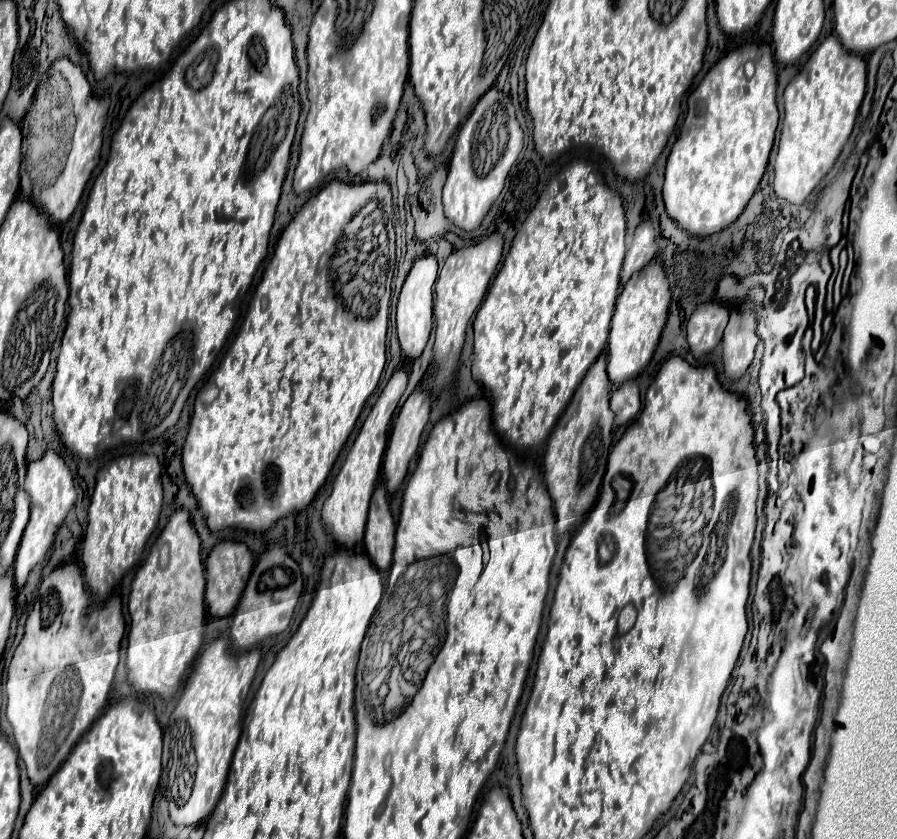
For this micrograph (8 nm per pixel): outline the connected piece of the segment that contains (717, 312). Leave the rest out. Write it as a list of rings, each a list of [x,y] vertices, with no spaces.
[[[716,301],[702,303],[696,307],[686,323],[688,345],[694,357],[710,353],[722,339],[724,327],[728,323],[728,309]]]

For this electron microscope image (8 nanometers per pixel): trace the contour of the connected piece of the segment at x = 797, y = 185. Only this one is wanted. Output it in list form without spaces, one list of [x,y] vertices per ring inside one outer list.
[[[828,35],[784,91],[786,119],[774,165],[774,191],[778,197],[788,203],[806,201],[822,177],[832,169],[844,143],[848,141],[864,93],[866,61],[858,55],[846,53],[840,39],[836,35]]]

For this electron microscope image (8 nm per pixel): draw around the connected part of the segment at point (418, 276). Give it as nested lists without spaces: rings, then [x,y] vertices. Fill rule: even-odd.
[[[424,255],[424,257],[416,259],[414,267],[410,269],[410,273],[406,277],[400,299],[398,299],[398,311],[396,311],[398,339],[400,339],[402,351],[412,359],[422,355],[422,351],[424,351],[424,347],[428,343],[430,331],[432,331],[432,305],[434,305],[432,293],[434,293],[436,275],[438,275],[438,263],[436,263],[434,255]]]

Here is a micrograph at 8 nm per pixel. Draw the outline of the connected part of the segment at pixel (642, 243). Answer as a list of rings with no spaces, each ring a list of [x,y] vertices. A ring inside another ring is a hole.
[[[644,221],[636,227],[634,233],[634,243],[632,247],[626,251],[626,259],[622,265],[622,285],[636,273],[640,271],[644,265],[648,265],[652,261],[652,257],[656,255],[658,247],[656,247],[656,235],[654,235],[654,227],[650,221]]]

